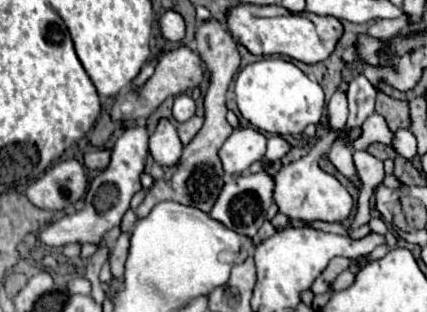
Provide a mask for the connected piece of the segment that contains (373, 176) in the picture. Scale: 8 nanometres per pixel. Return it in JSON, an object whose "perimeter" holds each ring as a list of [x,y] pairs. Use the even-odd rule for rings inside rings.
{"perimeter":[[[354,151],[352,153],[354,159],[354,167],[362,179],[362,189],[358,195],[358,209],[356,209],[356,217],[352,221],[352,227],[360,227],[364,223],[368,223],[370,219],[370,199],[374,193],[374,187],[380,183],[385,176],[382,161],[372,157],[368,151]]]}

